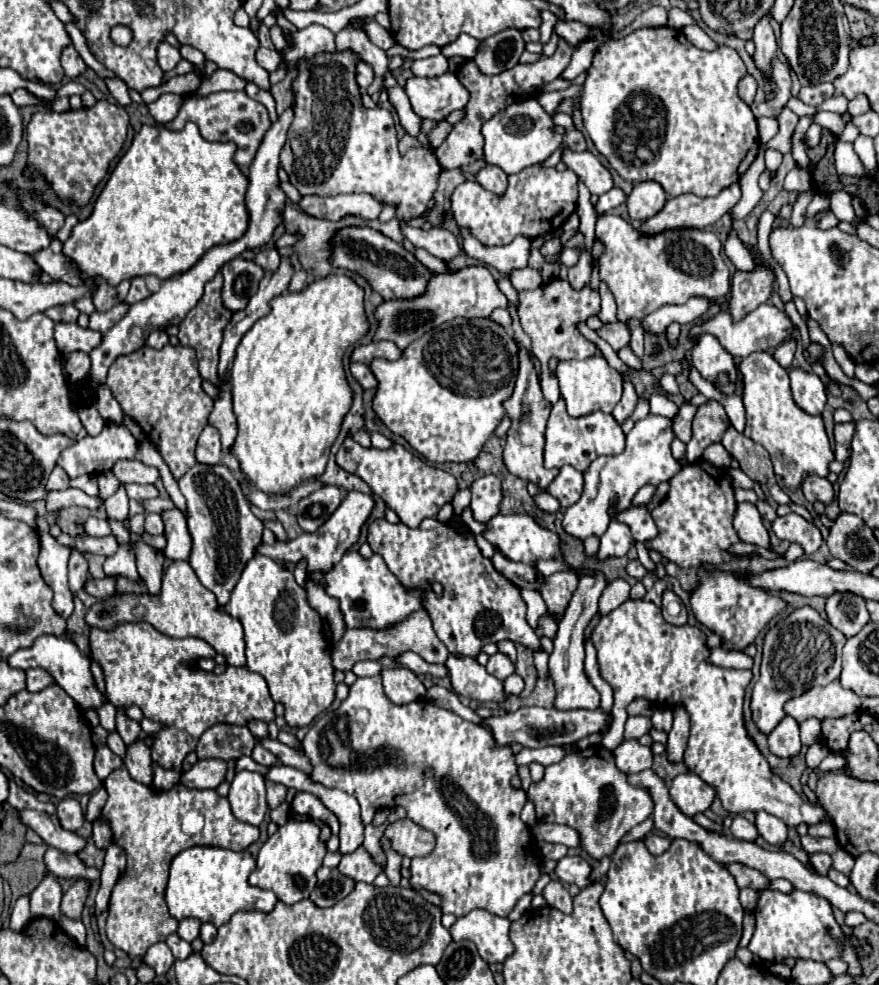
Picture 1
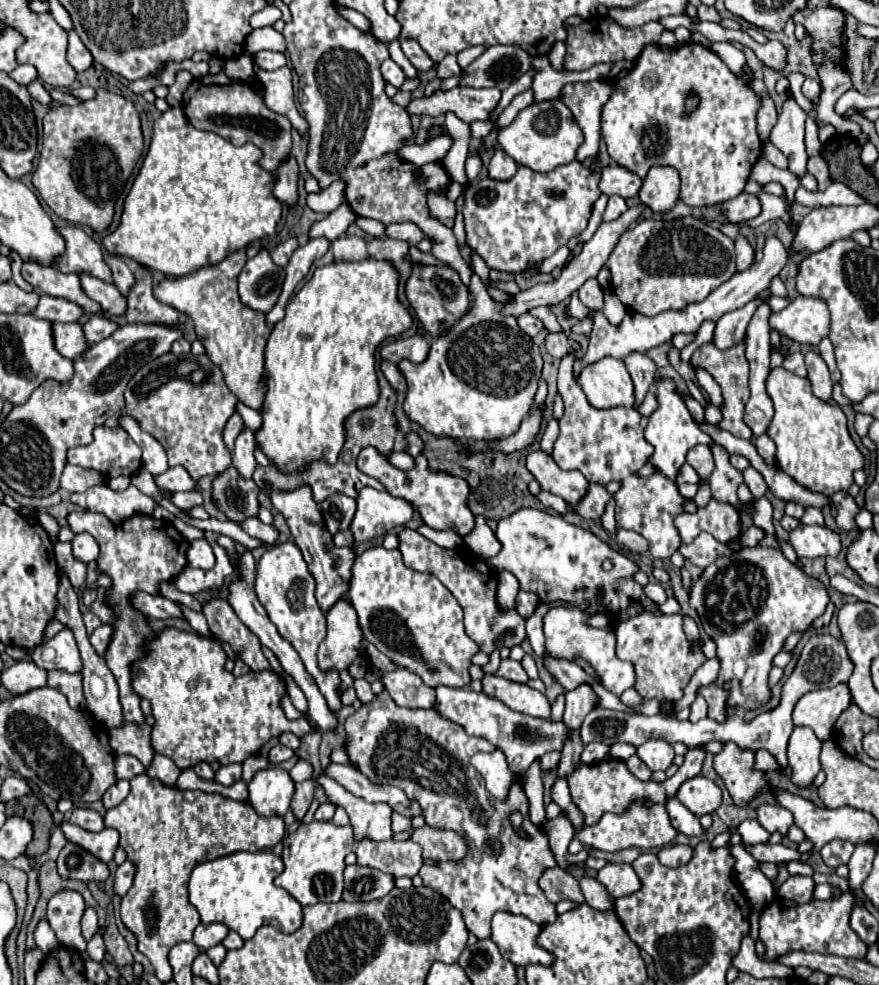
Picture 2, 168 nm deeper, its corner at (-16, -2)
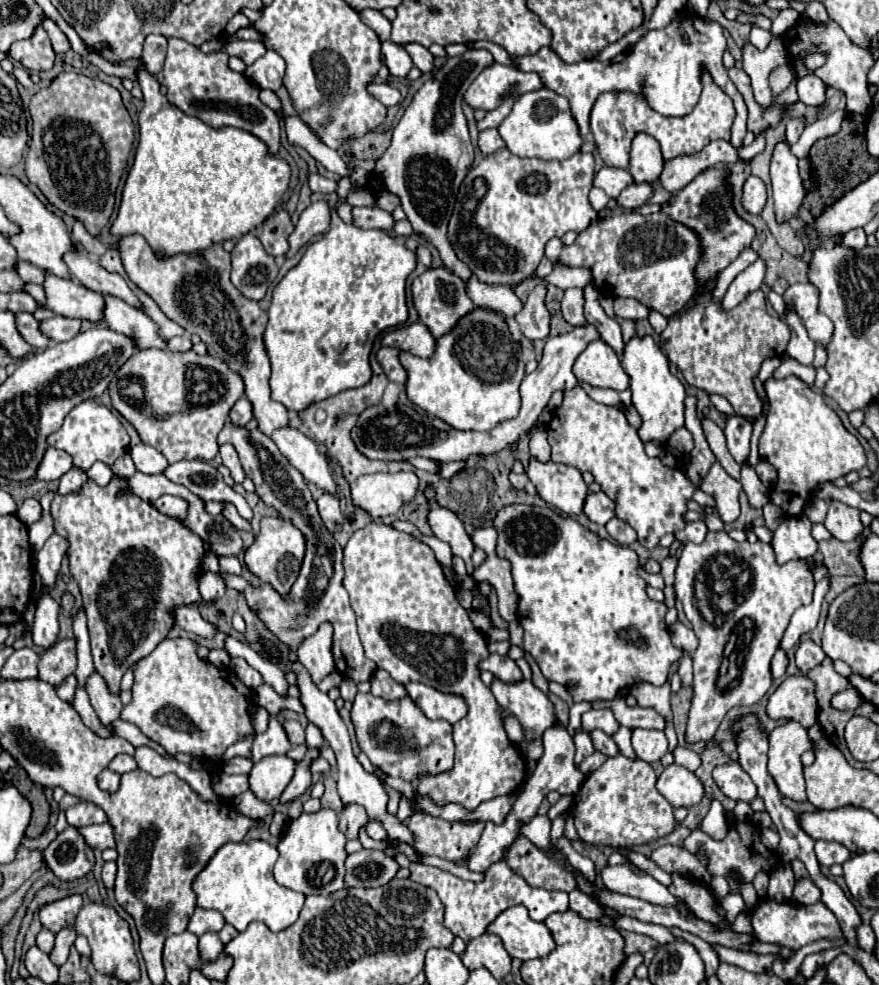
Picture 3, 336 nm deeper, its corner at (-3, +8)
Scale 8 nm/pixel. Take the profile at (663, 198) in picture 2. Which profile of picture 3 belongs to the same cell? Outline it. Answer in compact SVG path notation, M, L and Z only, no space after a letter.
M637 132L631 140L631 164L629 172L635 178L635 182L657 182L659 174L663 170L663 156L659 142L645 134Z

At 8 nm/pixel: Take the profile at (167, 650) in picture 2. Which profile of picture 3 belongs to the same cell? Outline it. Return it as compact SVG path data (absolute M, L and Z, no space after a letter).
M167 638L149 656L139 660L137 670L135 670L133 700L123 708L121 720L127 720L127 722L139 726L145 736L149 736L153 742L161 744L167 752L183 752L193 758L201 758L205 762L219 766L225 750L241 736L247 736L249 732L253 732L251 718L247 714L251 690L243 682L239 682L237 676L233 682L217 666L213 666L205 660L199 660L195 654L195 648L197 648L197 644L193 640Z

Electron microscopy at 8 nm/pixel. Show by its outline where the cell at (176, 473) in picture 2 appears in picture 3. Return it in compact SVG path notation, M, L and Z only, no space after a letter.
M181 460L181 462L171 464L163 474L169 480L187 486L193 494L197 494L205 502L207 500L225 500L225 502L235 504L237 512L247 522L251 522L253 510L249 508L245 498L241 494L237 494L229 484L225 484L221 474L217 472L217 468L213 468L211 464L207 464L203 460Z

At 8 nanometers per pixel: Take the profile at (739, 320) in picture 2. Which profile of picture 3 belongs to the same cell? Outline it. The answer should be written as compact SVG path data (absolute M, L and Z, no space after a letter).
M759 258L757 262L753 262L751 266L747 266L729 286L725 298L723 298L723 308L725 310L731 310L735 308L739 302L745 300L747 294L755 292L761 288L763 284L763 278L765 278L765 262Z

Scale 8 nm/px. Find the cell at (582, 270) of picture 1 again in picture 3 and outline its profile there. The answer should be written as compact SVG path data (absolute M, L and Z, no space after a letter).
M581 288L565 290L565 296L561 300L561 312L563 312L563 318L571 326L587 324L585 316L583 316L583 304L585 304L585 300L583 300L583 290Z

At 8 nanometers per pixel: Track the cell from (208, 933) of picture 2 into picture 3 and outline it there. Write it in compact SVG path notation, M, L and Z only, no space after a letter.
M195 908L195 914L189 920L187 930L201 936L205 932L219 932L225 926L225 918L217 910L205 910L205 908Z

